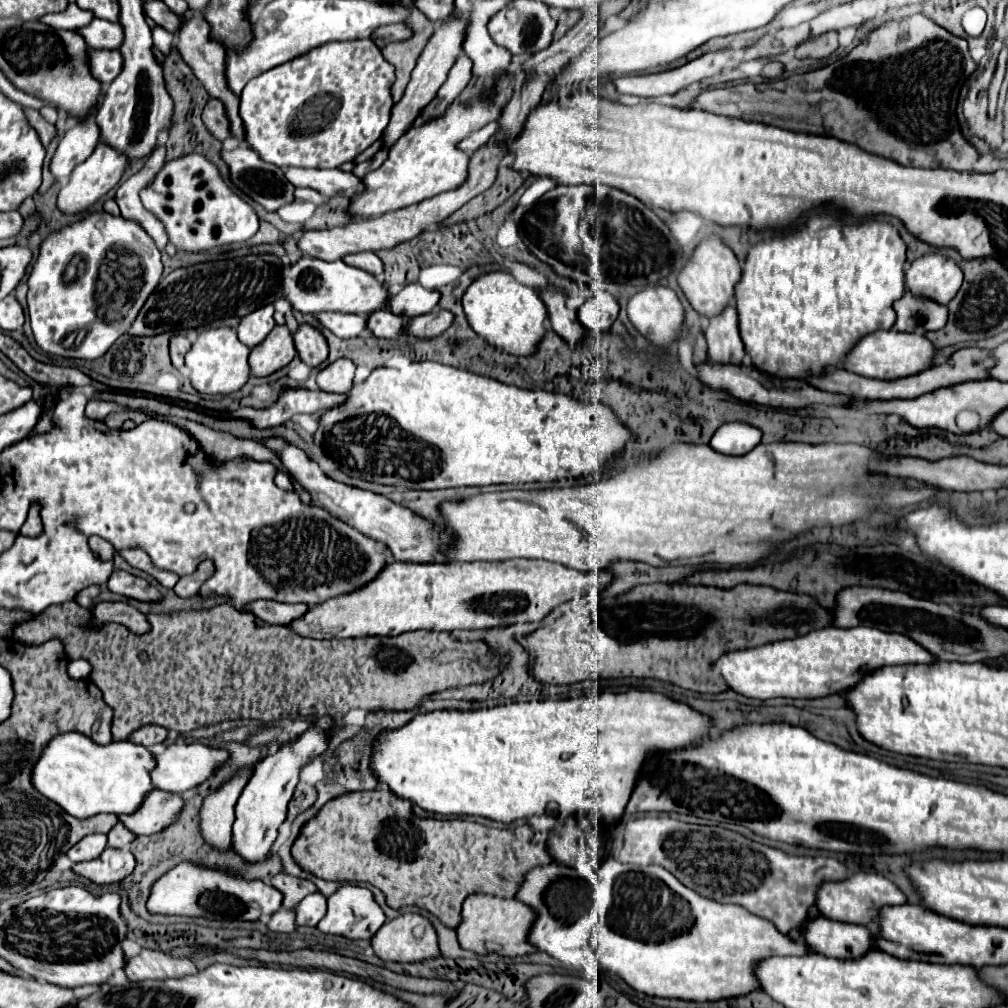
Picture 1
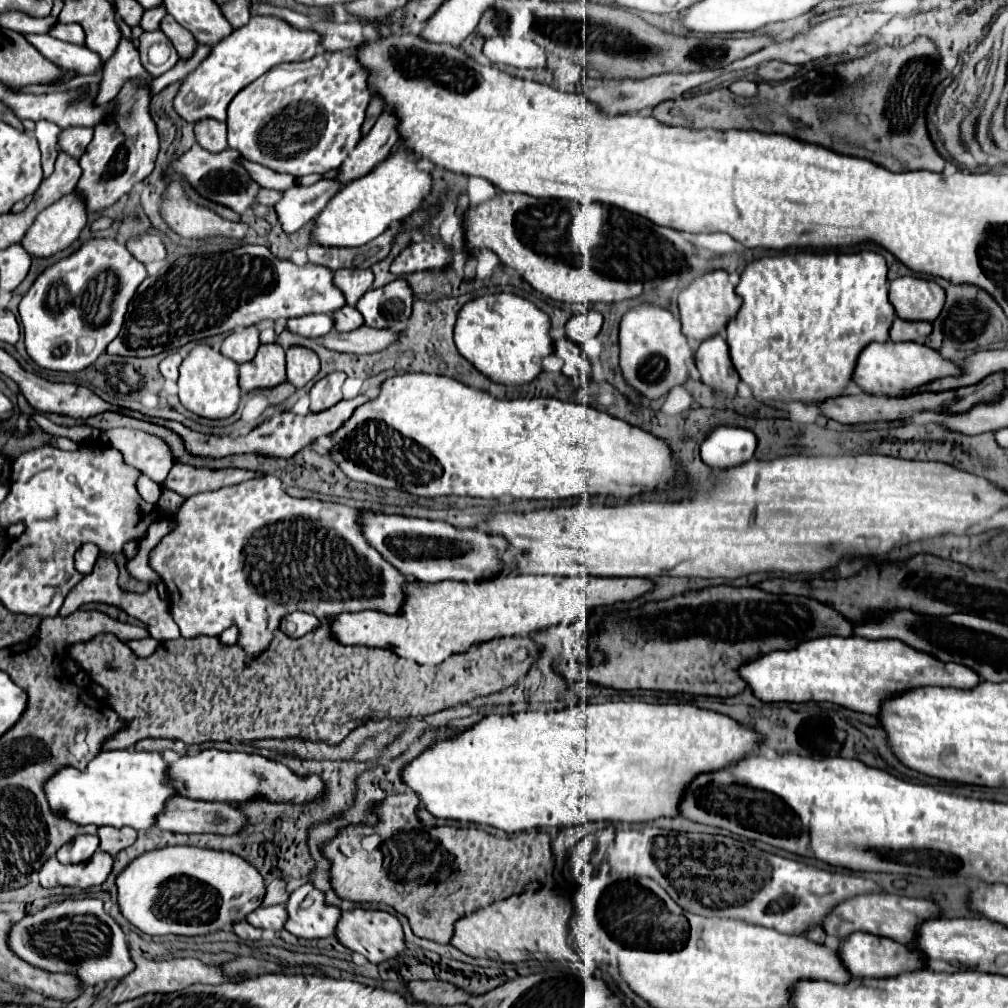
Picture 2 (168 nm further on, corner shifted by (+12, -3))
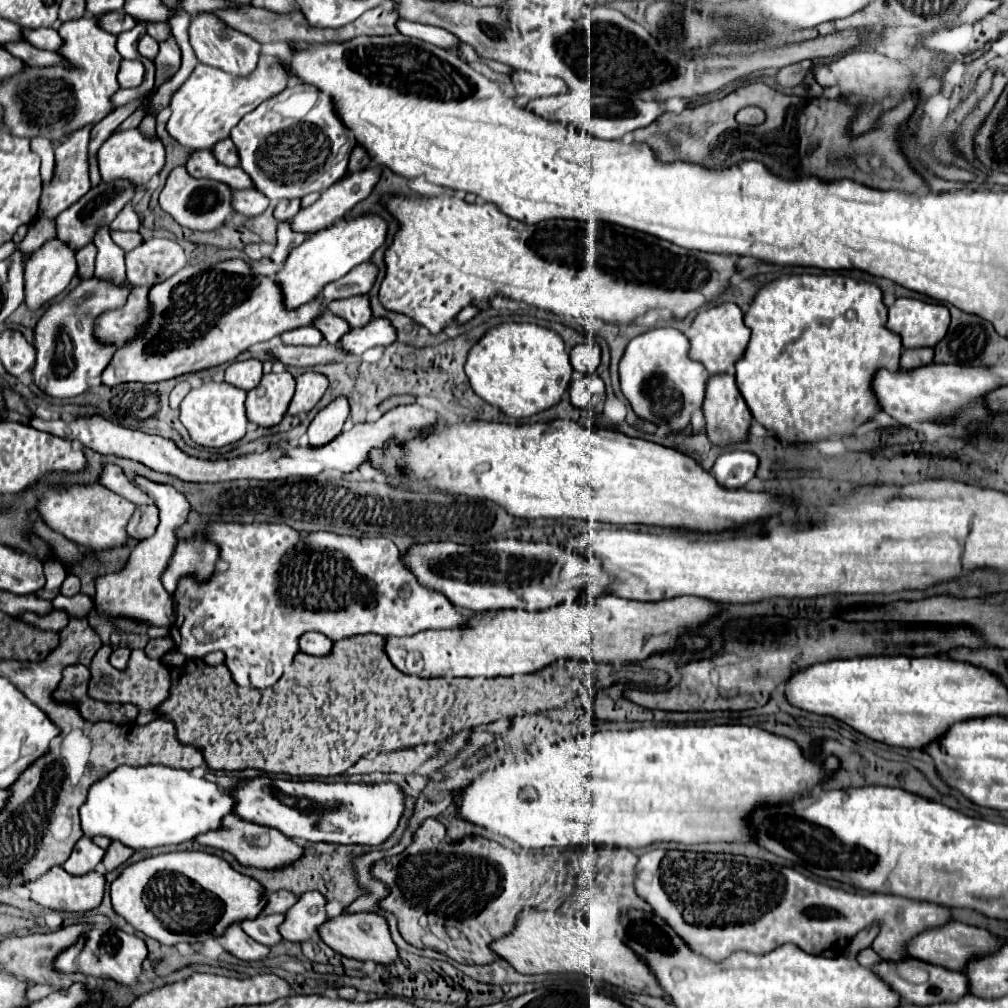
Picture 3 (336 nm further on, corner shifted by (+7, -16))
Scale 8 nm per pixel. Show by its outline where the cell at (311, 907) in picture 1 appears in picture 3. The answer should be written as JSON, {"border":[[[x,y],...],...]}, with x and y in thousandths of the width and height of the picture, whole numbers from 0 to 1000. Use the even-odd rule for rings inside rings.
{"border":[[[269,907],[269,909],[255,909],[249,913],[243,913],[239,919],[241,923],[255,935],[259,935],[261,938],[273,938],[279,935],[279,927],[275,923],[275,919],[279,917],[281,909],[279,907]]]}

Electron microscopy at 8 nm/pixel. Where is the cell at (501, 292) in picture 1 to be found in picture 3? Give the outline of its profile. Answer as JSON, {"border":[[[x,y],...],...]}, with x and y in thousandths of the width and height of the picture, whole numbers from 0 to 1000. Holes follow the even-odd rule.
{"border":[[[497,321],[485,327],[465,349],[461,371],[483,401],[507,415],[525,415],[549,405],[564,385],[568,365],[559,337],[533,321]]]}

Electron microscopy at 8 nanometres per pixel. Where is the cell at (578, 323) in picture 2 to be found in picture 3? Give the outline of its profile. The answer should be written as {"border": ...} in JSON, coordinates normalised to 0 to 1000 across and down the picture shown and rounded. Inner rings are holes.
{"border":[[[580,339],[566,347],[566,363],[574,371],[590,371],[594,359],[596,359],[596,345],[590,339]]]}

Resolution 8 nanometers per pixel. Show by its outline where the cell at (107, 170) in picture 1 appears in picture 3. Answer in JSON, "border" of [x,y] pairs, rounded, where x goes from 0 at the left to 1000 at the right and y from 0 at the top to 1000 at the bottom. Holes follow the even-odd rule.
{"border":[[[49,238],[25,262],[25,302],[39,308],[59,294],[76,270],[74,250],[61,238]]]}

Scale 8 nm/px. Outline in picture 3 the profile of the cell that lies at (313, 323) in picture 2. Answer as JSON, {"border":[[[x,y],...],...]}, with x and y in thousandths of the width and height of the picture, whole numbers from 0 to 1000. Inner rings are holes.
{"border":[[[301,323],[295,327],[287,327],[279,331],[281,341],[289,341],[289,343],[316,343],[320,339],[318,329],[314,329],[314,325],[311,323]]]}

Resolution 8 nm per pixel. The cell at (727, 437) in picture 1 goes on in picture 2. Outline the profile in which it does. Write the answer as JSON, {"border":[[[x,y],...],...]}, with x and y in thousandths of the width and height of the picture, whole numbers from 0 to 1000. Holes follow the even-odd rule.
{"border":[[[710,424],[694,441],[696,457],[702,463],[718,465],[738,455],[746,455],[750,445],[750,432],[734,424]]]}

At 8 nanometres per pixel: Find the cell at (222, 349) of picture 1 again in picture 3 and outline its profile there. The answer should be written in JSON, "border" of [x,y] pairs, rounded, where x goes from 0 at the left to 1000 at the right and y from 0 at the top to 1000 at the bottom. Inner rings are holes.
{"border":[[[203,379],[199,385],[191,385],[180,399],[180,421],[186,425],[189,437],[203,444],[221,444],[237,438],[245,429],[243,413],[243,389],[229,381]]]}

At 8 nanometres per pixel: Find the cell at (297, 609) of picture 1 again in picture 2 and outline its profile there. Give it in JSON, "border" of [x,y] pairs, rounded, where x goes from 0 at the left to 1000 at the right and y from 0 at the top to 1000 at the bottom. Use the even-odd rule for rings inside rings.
{"border":[[[292,606],[278,616],[278,626],[282,626],[288,632],[300,632],[300,630],[312,626],[315,618],[317,618],[315,612],[302,608],[302,606]]]}

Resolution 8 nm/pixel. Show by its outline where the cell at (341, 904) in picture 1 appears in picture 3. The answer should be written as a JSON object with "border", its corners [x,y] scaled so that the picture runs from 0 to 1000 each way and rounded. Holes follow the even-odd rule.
{"border":[[[303,885],[295,897],[283,905],[277,925],[287,935],[303,935],[311,931],[316,917],[320,917],[324,911],[322,891],[316,885]],[[309,901],[314,901],[314,905],[309,907]]]}

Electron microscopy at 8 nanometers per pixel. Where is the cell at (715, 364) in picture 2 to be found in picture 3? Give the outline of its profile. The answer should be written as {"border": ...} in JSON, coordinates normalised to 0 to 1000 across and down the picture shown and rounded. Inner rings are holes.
{"border":[[[711,371],[711,373],[703,375],[701,395],[699,395],[699,401],[697,401],[697,411],[699,411],[699,421],[701,421],[701,435],[703,435],[705,440],[721,442],[721,440],[729,440],[729,438],[741,437],[747,413],[745,413],[739,397],[735,393],[735,389],[731,387],[729,373]]]}

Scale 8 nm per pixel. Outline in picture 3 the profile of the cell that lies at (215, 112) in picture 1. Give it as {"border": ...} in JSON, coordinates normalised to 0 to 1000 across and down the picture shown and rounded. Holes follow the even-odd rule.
{"border":[[[219,139],[213,143],[211,147],[211,153],[215,155],[215,159],[223,165],[237,165],[237,153],[235,153],[235,147],[231,143],[231,139]]]}

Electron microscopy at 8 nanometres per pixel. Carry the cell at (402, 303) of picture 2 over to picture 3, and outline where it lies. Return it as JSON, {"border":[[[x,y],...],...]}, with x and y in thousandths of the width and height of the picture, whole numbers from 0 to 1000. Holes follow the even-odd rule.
{"border":[[[368,317],[362,325],[352,325],[346,327],[338,337],[336,343],[340,349],[346,353],[358,353],[362,347],[374,343],[374,341],[390,341],[392,339],[392,329],[386,317]]]}

